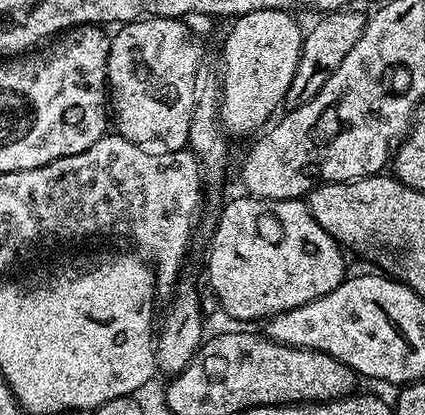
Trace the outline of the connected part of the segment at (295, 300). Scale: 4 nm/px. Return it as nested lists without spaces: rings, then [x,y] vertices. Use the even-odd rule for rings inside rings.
[[[250,194],[242,195],[224,206],[207,252],[207,280],[220,306],[235,320],[266,321],[337,290],[349,272],[343,261],[344,249],[316,222],[302,199],[261,200]]]

